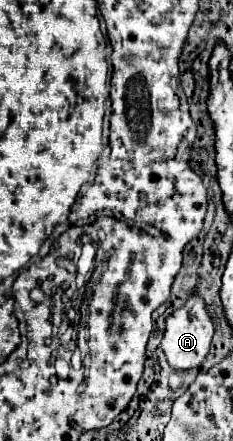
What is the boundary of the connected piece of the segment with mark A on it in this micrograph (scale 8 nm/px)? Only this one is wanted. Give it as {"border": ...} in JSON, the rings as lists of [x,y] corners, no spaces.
{"border":[[[198,294],[188,296],[186,304],[182,308],[174,310],[166,318],[166,332],[164,332],[164,340],[162,340],[162,350],[166,352],[168,364],[176,370],[190,370],[190,368],[200,366],[210,350],[212,334],[214,334],[214,324],[208,316],[204,300]]]}

